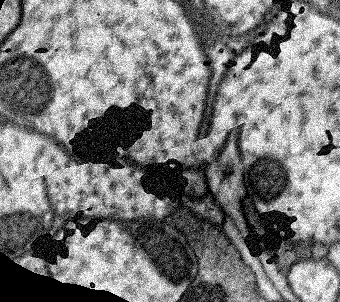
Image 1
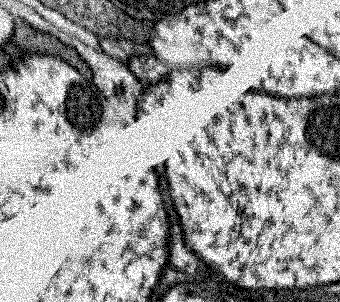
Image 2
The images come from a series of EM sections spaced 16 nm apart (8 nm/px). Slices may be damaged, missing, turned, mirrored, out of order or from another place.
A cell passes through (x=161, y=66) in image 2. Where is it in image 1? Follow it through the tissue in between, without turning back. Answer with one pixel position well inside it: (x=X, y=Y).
(x=193, y=182)

